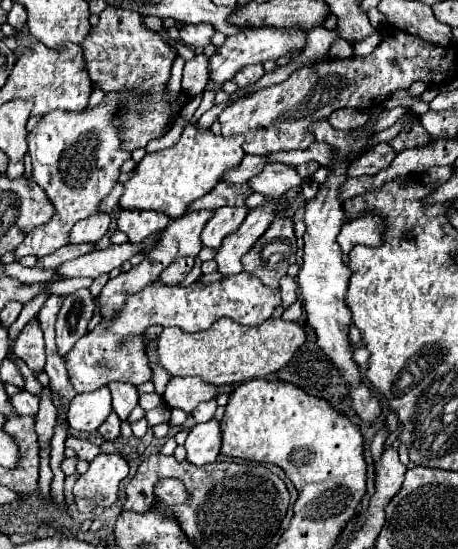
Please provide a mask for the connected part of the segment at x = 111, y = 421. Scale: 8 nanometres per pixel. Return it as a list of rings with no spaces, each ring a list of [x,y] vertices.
[[[111,413],[107,421],[99,427],[99,433],[103,435],[105,441],[115,441],[119,437],[119,427],[121,427],[121,419],[115,413]]]

